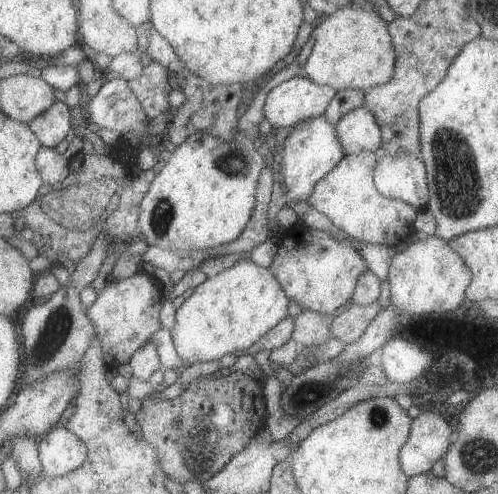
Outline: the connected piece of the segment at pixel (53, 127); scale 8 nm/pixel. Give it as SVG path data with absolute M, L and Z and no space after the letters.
M60 100L40 117L35 118L30 126L37 131L46 146L63 149L68 134L74 129L72 115L73 108L66 100Z

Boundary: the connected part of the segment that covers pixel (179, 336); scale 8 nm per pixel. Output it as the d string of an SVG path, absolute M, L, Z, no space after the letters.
M241 258L232 267L208 277L187 294L186 300L177 308L175 325L170 330L175 350L190 365L220 360L225 354L247 353L256 341L288 316L290 301L269 268L260 267L252 261L246 262Z

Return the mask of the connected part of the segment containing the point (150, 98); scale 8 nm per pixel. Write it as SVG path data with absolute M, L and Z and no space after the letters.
M152 60L143 68L142 75L129 80L128 84L150 119L172 111L168 103L168 94L172 87L168 83L166 68L159 62Z

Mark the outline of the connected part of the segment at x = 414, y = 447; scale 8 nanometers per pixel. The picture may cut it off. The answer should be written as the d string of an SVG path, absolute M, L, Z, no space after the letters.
M421 411L411 424L410 436L399 454L403 473L408 478L432 470L452 444L452 428L437 412Z

